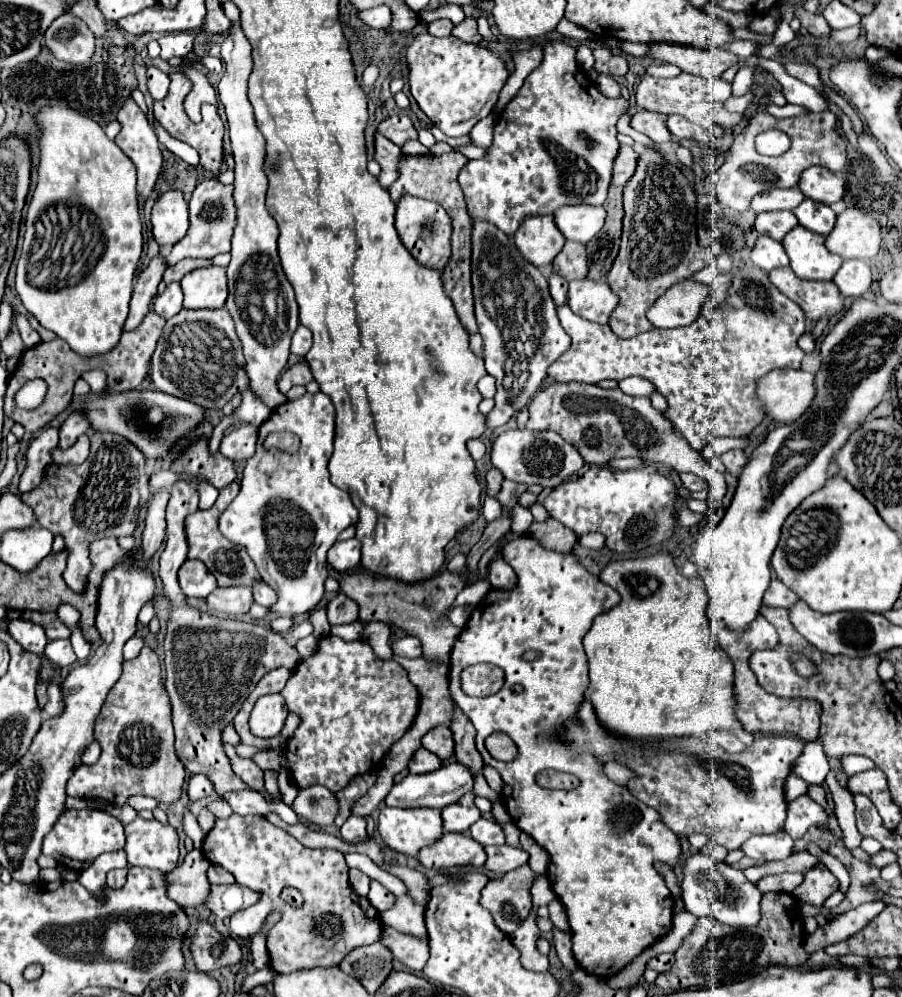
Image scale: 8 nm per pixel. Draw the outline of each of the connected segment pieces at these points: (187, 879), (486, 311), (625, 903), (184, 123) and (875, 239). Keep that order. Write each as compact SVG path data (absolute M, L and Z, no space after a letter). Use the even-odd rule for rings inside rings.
M193 849L181 865L169 873L169 893L171 899L179 901L185 907L199 907L207 903L211 885L207 881L209 861L203 851Z
M475 221L471 223L471 253L475 317L483 337L485 369L497 381L495 407L487 415L489 429L495 429L527 407L541 389L549 365L569 349L571 339L559 325L547 277L517 253L509 235L487 221Z
M519 535L511 537L501 547L501 557L515 569L517 585L513 589L491 589L483 601L479 601L465 623L463 631L459 633L449 661L449 693L455 705L463 711L463 715L473 723L477 731L477 751L481 753L483 761L495 767L503 779L501 803L505 805L507 813L511 815L513 823L531 835L547 853L549 853L549 869L547 879L555 897L563 903L563 909L569 919L571 927L571 943L573 955L581 969L601 979L609 979L617 975L623 967L627 967L639 953L647 947L657 943L665 937L673 927L673 899L665 885L665 879L659 871L655 871L653 863L661 861L669 867L677 867L681 857L681 843L671 829L663 823L661 815L645 805L643 801L635 799L635 795L609 781L603 773L603 763L595 755L581 755L571 751L571 747L563 741L565 725L573 721L579 713L579 705L585 701L585 689L589 685L587 677L587 661L583 651L583 637L589 631L593 619L601 613L607 613L615 605L619 605L621 597L605 585L599 575L589 573L577 557L557 553L545 549L535 537ZM525 651L539 651L539 659L525 661ZM469 663L493 663L505 671L505 685L499 693L491 697L465 697L459 691L459 673ZM511 685L523 685L523 693L513 693ZM501 731L509 735L519 755L511 763L501 763L493 759L485 749L485 739ZM543 769L557 769L579 777L579 787L569 791L559 789L545 789L539 787L535 777ZM621 793L623 799L615 797ZM631 841L631 859L615 859L615 853L627 847Z
M171 73L169 75L171 79L171 85L169 85L169 93L163 101L155 101L155 107L153 107L153 113L155 113L155 119L159 121L159 125L175 139L191 145L199 157L201 157L201 167L209 173L213 173L215 177L221 173L221 163L223 163L223 135L225 135L225 129L223 129L223 123L221 123L221 117L217 115L215 107L213 105L203 105L201 107L201 115L203 115L203 121L201 123L191 123L189 117L185 115L185 109L183 109L183 99L187 97L187 93L191 91L191 81L181 75L181 73Z
M845 209L837 215L835 229L825 239L827 249L843 259L873 259L881 242L879 223L861 209Z

